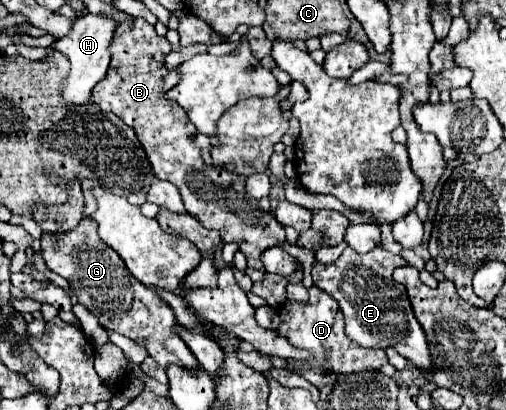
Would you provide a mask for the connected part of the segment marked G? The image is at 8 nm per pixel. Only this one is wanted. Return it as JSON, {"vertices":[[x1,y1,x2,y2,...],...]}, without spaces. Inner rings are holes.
{"vertices":[[83,218,75,230,59,234,43,234,41,238,43,260,49,270,63,276,77,292,79,304,89,308,105,330,113,330,131,340,145,340,149,354,157,362,183,366,187,370,199,370,199,364,187,344,175,332,173,310,163,304,149,286,141,284,127,270,115,250,111,250,97,234,97,224,91,218]]}

